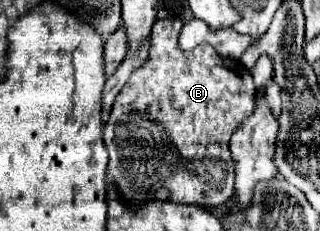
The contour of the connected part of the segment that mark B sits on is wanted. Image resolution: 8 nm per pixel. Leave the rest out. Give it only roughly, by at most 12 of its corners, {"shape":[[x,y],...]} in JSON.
{"shape":[[153,24],[117,94],[107,176],[131,206],[217,208],[257,88]]}

